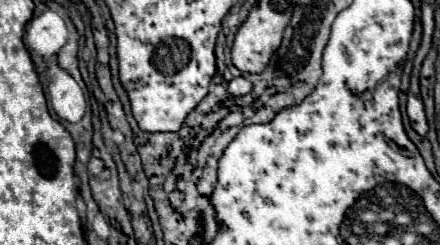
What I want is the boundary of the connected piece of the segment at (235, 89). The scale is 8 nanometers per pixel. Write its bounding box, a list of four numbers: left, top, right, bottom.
[228,77,252,95]

